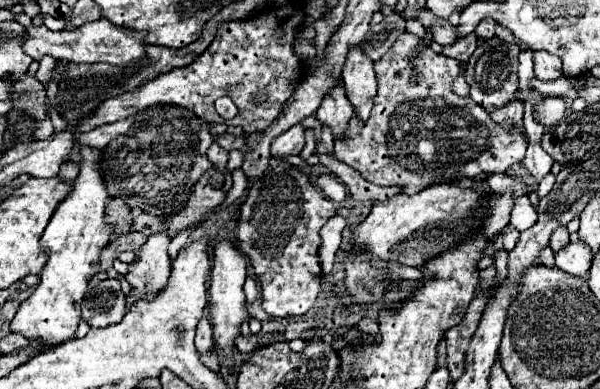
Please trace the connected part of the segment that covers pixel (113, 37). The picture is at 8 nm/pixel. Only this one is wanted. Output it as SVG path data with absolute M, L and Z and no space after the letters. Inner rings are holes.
M101 18L95 22L87 22L81 28L75 30L61 30L61 32L51 32L47 26L29 26L25 28L25 42L23 42L23 52L31 56L33 60L41 60L45 54L53 56L55 60L65 60L65 62L107 62L107 64L129 64L133 60L139 60L145 56L145 34L131 30L125 34L125 30L113 26L109 20Z

